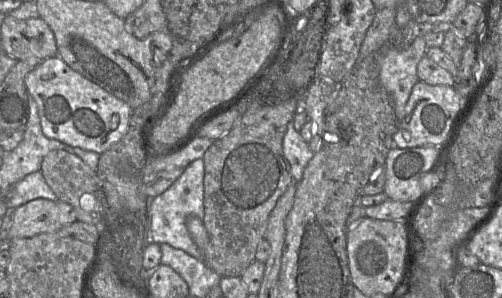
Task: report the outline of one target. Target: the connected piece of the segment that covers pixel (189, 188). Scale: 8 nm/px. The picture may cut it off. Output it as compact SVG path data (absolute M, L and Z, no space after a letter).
M197 159L191 162L182 175L163 193L150 200L149 203L149 242L166 243L180 249L195 259L202 260L198 246L191 238L186 218L190 215L204 218L204 162Z

